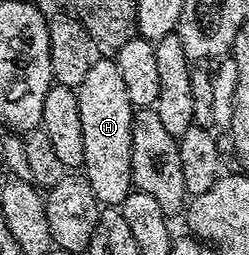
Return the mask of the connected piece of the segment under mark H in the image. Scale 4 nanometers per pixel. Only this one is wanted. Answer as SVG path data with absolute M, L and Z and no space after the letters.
M99 58L76 91L80 102L80 130L84 130L86 181L92 186L99 205L120 206L132 190L132 122L136 110L130 105L117 63L110 58Z

